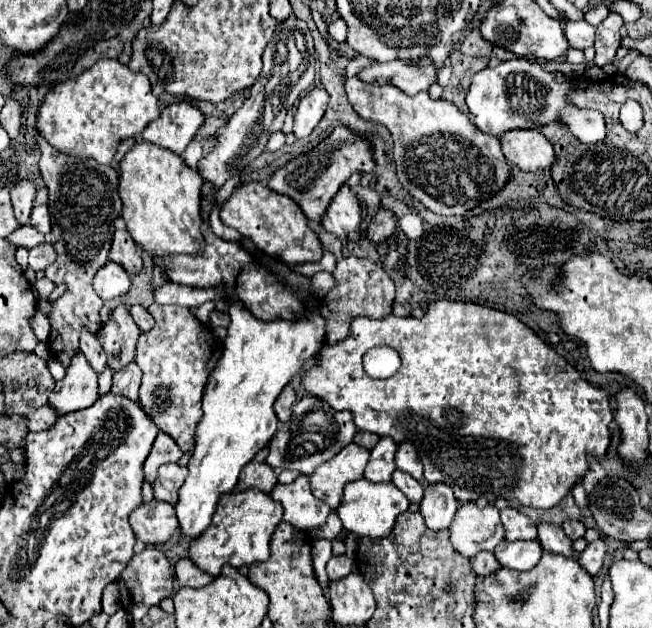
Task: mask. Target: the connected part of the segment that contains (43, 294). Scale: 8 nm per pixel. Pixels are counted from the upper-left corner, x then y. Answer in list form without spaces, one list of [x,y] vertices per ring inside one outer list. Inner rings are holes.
[[[37,279],[37,281],[33,283],[33,287],[37,287],[37,297],[39,297],[39,299],[49,299],[51,291],[55,289],[53,281],[49,281],[49,279]]]

